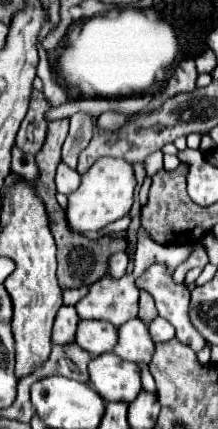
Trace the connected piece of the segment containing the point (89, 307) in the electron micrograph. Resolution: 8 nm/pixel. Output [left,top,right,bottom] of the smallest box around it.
[76,276,140,326]

